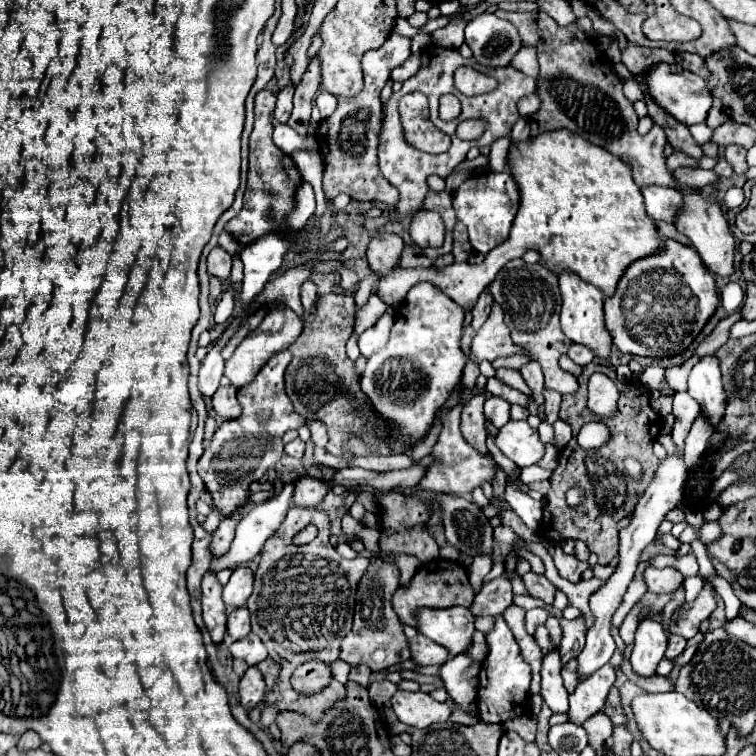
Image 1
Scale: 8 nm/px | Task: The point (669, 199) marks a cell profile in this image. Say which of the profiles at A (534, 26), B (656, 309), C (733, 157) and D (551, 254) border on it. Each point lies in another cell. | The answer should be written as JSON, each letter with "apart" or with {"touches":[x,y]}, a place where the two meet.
{"A":{"touches":[665,187]},"B":"apart","C":"apart","D":{"touches":[645,206]}}

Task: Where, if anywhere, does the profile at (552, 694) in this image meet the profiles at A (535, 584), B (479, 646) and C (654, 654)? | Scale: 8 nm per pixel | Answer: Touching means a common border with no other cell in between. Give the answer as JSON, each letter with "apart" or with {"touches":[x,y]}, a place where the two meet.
{"A":"apart","B":"apart","C":"apart"}

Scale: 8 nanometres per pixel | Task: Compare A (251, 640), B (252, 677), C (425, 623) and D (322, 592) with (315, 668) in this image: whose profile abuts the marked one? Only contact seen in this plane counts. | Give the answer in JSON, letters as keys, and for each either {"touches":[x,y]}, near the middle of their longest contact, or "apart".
{"A":"apart","B":"apart","C":"apart","D":{"touches":[300,664]}}

